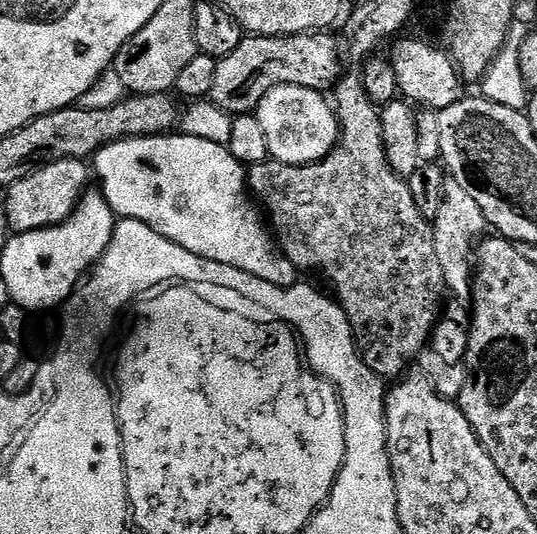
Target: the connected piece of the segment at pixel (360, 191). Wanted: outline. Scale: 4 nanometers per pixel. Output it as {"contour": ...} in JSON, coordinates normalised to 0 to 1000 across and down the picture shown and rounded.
{"contour":[[[639,140],[618,167],[618,193],[622,210],[629,217],[629,238],[633,242],[628,273],[600,300],[590,300],[585,307],[568,311],[559,307],[525,307],[508,296],[497,298],[492,307],[467,307],[462,315],[462,352],[469,361],[471,373],[492,391],[493,403],[499,406],[501,425],[514,444],[514,457],[525,478],[534,487],[542,487],[549,502],[564,511],[594,509],[615,530],[615,539],[622,545],[618,549],[620,560],[637,575],[637,586],[644,590],[652,616],[659,620],[659,642],[674,676],[685,685],[685,693],[698,697],[713,713],[726,715],[736,708],[747,706],[758,695],[754,689],[780,672],[780,661],[795,644],[801,624],[810,610],[808,524],[812,532],[812,461],[808,459],[808,423],[803,414],[790,408],[790,401],[782,401],[775,378],[767,378],[767,356],[762,343],[750,331],[739,330],[730,318],[730,311],[723,311],[723,296],[715,288],[715,251],[708,236],[711,213],[704,200],[689,189],[685,176],[678,176],[672,140]]]}

